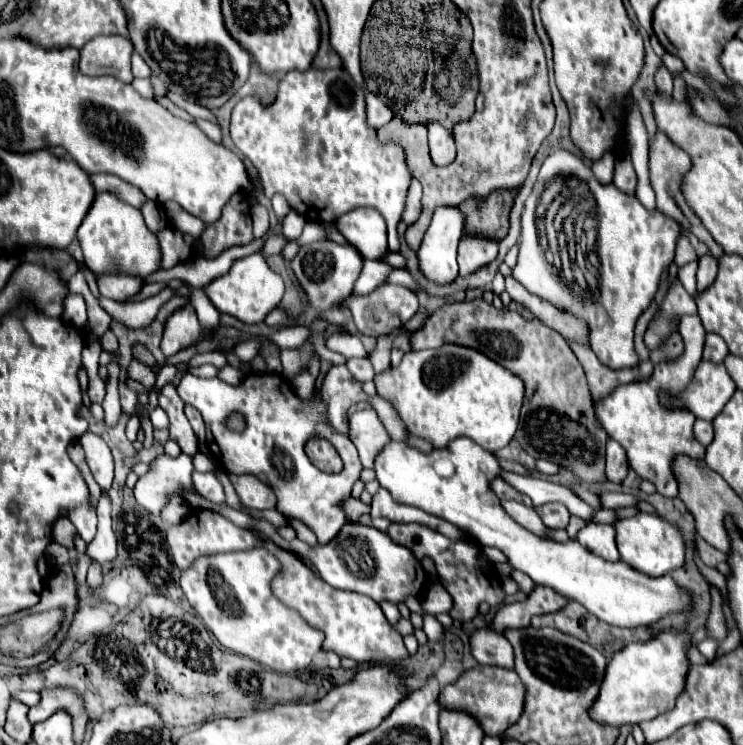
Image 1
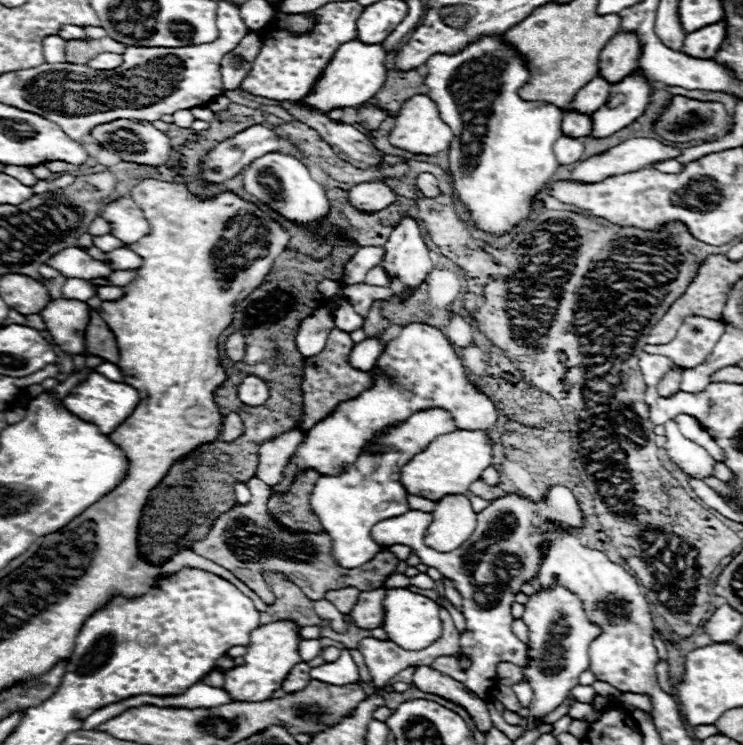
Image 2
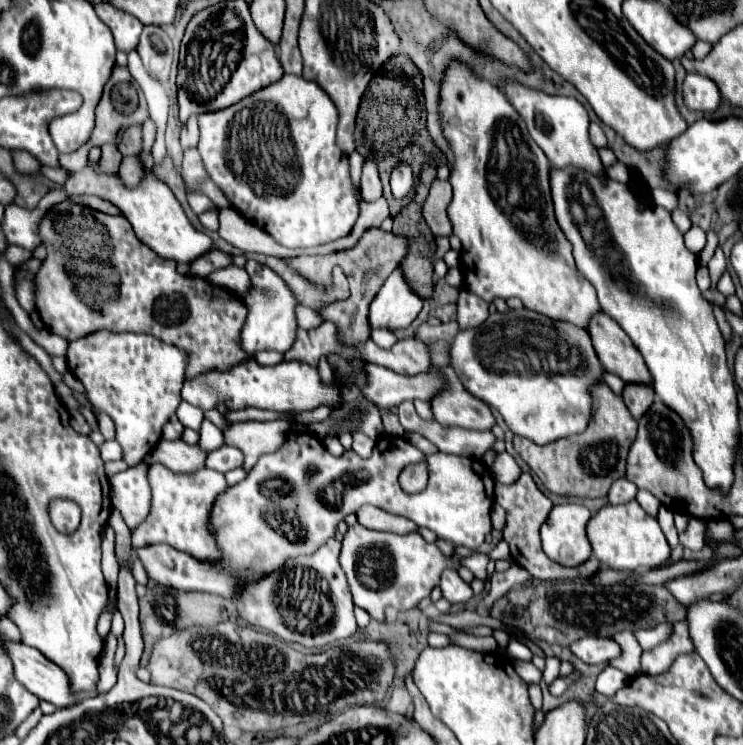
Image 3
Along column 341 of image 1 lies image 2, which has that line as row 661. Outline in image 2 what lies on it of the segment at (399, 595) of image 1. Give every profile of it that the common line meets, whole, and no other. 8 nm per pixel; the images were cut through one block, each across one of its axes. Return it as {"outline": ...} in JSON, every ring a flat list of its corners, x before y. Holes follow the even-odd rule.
{"outline":[[554,586,552,590,532,594,524,608,526,610,522,620,530,628,530,664,524,670,524,676,534,690,534,700,530,704,532,716,528,718,528,722,534,726,540,724,534,720,534,716,542,716,558,708,562,700,570,694,570,690,578,684,578,676,588,670,588,648,590,642,600,634,600,630,588,622,586,614,582,612,580,600,562,586]]}

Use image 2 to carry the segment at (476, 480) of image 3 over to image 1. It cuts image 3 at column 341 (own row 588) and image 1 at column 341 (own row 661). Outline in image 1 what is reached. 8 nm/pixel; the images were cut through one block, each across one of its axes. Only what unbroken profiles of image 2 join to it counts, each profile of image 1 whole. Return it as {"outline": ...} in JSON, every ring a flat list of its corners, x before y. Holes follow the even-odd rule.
{"outline":[[186,372,178,384,178,394,204,416,206,444,224,470,238,476,254,474,262,482,268,482,278,498,276,510,308,524,320,544,330,542,350,522,342,502,352,496,352,486,360,478,363,466,352,440,330,428,322,404,300,400,282,376,268,372,246,376,238,386,226,384,220,378,200,378],[230,412,242,412,246,416,244,432,238,434,220,424,220,418,226,418],[314,428,324,428,324,436,332,444,338,444,338,454,344,460,340,474,324,474,310,464,304,442,312,436]]}

